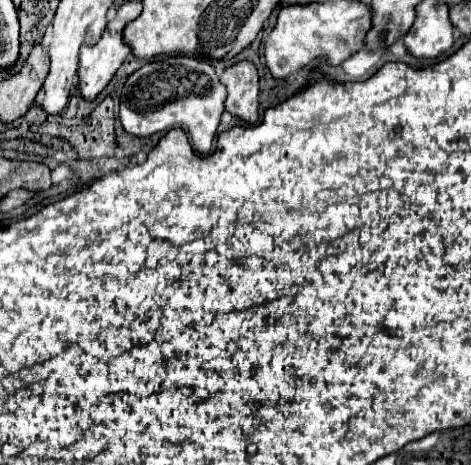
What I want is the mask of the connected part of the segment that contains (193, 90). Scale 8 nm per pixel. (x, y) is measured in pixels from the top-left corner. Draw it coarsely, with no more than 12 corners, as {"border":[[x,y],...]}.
{"border":[[169,56],[127,78],[125,132],[167,128],[209,154],[225,110],[211,62]]}

